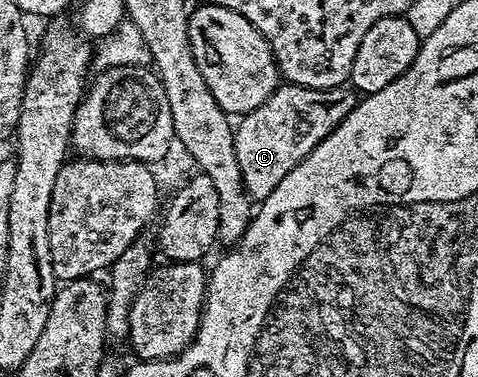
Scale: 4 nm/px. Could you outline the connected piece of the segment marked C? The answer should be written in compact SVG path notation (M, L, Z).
M282 82L263 105L242 116L234 130L233 148L246 192L254 200L266 199L287 173L350 115L358 102L358 96L348 86L311 89Z

